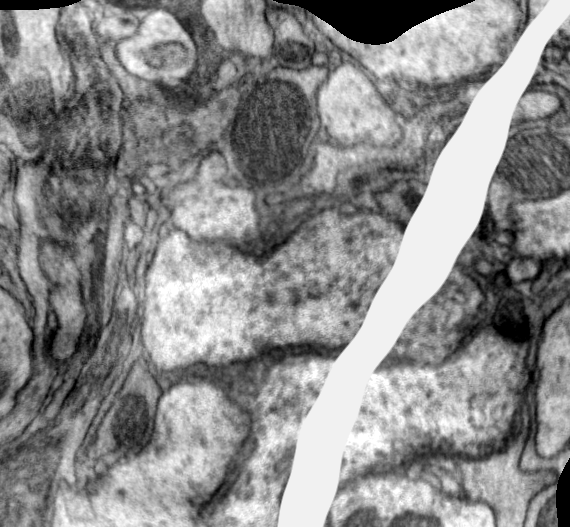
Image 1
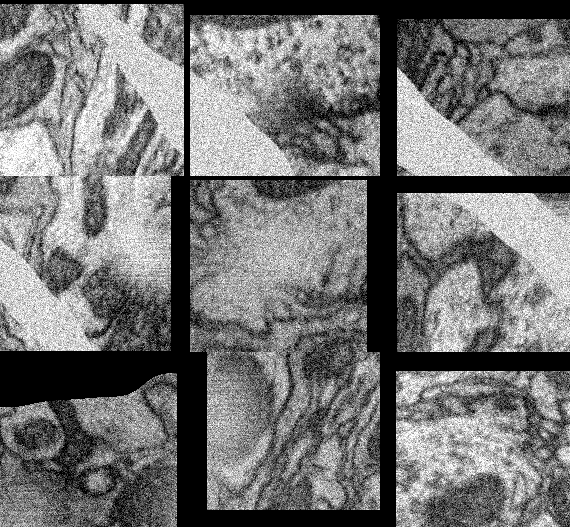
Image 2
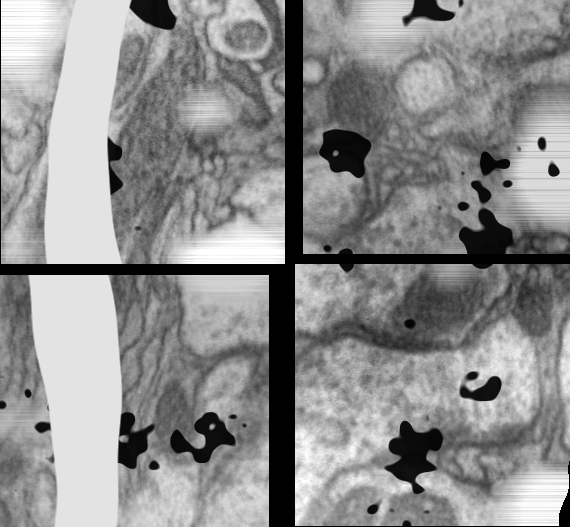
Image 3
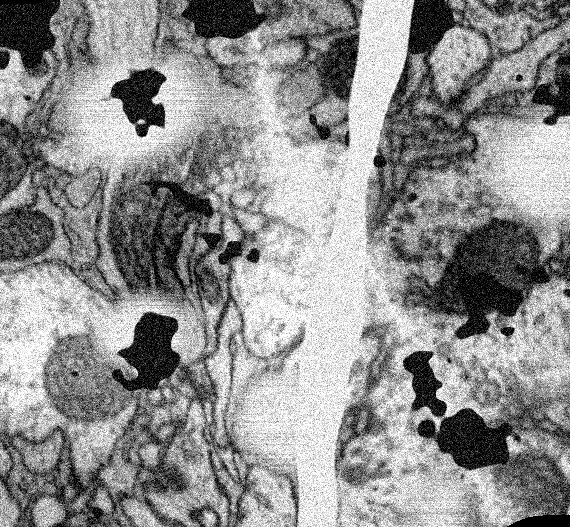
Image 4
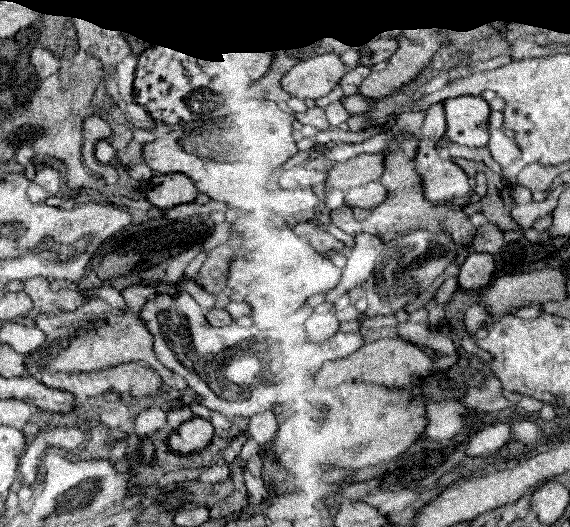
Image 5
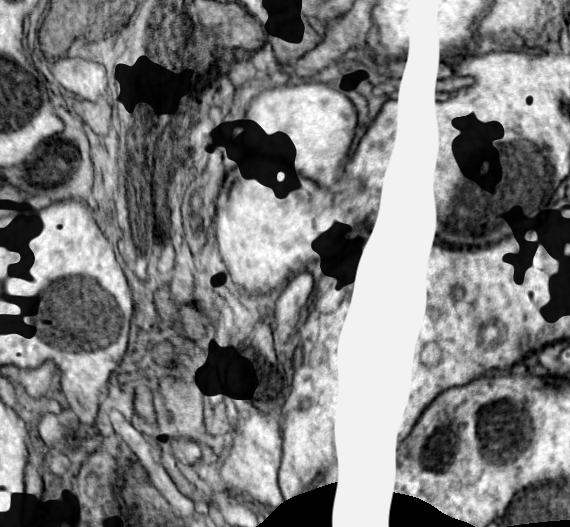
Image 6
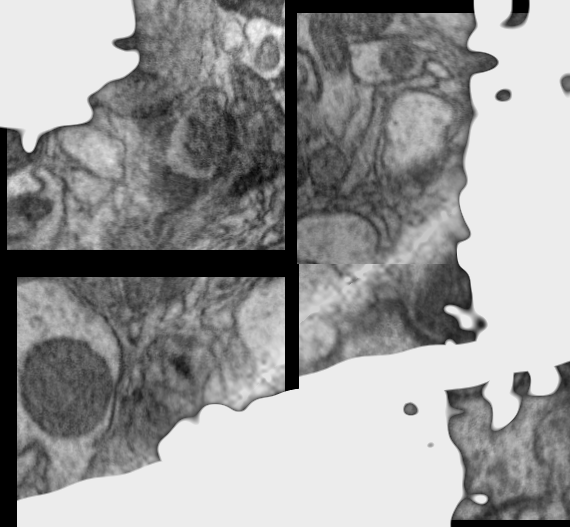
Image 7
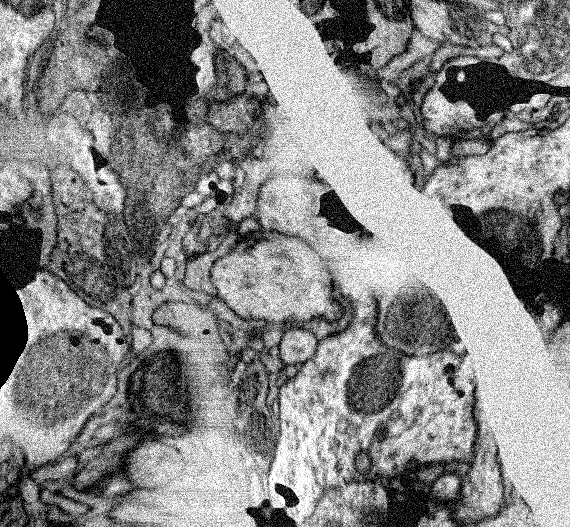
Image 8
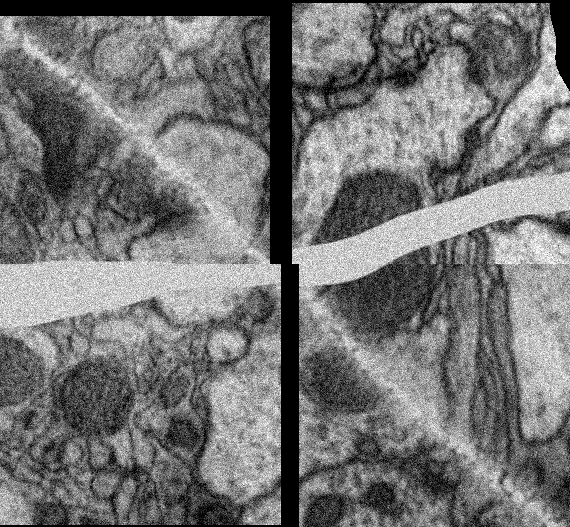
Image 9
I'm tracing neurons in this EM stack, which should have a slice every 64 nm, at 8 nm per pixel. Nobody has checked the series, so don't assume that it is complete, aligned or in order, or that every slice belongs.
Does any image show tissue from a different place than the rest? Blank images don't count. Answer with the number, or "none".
5

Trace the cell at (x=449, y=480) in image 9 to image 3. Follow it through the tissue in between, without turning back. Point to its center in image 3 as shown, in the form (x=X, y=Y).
(x=500, y=463)

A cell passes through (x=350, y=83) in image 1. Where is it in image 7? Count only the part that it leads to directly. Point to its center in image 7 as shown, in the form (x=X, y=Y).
(x=414, y=130)

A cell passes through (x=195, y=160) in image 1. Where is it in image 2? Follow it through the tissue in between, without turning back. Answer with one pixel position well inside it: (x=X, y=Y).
(x=168, y=514)

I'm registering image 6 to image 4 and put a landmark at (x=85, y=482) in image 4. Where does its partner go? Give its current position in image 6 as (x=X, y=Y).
(x=87, y=405)

